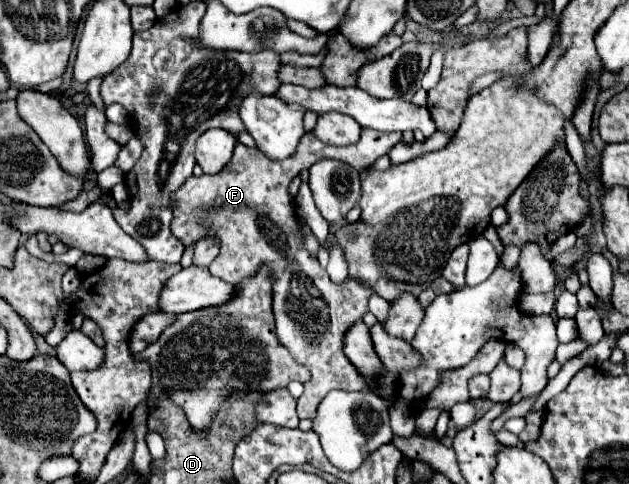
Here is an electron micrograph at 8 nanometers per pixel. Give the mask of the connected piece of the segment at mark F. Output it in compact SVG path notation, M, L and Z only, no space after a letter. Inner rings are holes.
M361 128L361 138L357 144L339 148L339 146L327 146L313 132L307 132L301 138L301 144L299 144L295 156L291 156L287 160L269 160L259 150L237 144L233 160L219 174L215 174L215 176L203 174L199 178L191 176L179 190L175 190L171 194L171 210L173 210L171 228L173 228L173 234L185 246L197 242L205 234L217 234L219 236L221 252L219 252L217 260L209 266L209 272L213 276L219 276L221 280L231 282L231 284L239 284L241 278L255 276L259 266L269 268L269 274L273 278L273 314L275 314L277 338L295 356L297 362L301 362L303 366L307 366L311 370L311 380L305 384L305 392L297 400L297 416L299 418L309 418L309 420L315 418L319 402L333 388L341 388L341 390L349 390L349 392L351 390L365 390L363 378L359 376L355 366L343 354L343 334L347 332L347 326L351 326L363 318L363 314L367 312L367 298L371 298L371 294L375 290L371 290L369 286L363 286L363 282L355 282L355 278L351 278L351 276L347 278L347 282L341 282L339 286L335 286L329 280L325 268L321 268L319 260L315 256L311 256L305 248L305 236L303 236L301 224L295 218L295 208L293 208L293 200L289 198L287 186L297 174L301 174L301 170L311 168L315 162L325 160L325 158L341 160L341 162L347 162L349 166L353 166L355 170L363 170L363 168L371 166L379 156L387 154L387 150L391 150L399 140L401 140L399 132L377 132L371 128ZM303 300L307 304L313 302L317 306L317 310L309 308L309 312L317 314L315 320L307 318L305 310L301 316L295 314L295 308L301 306Z

